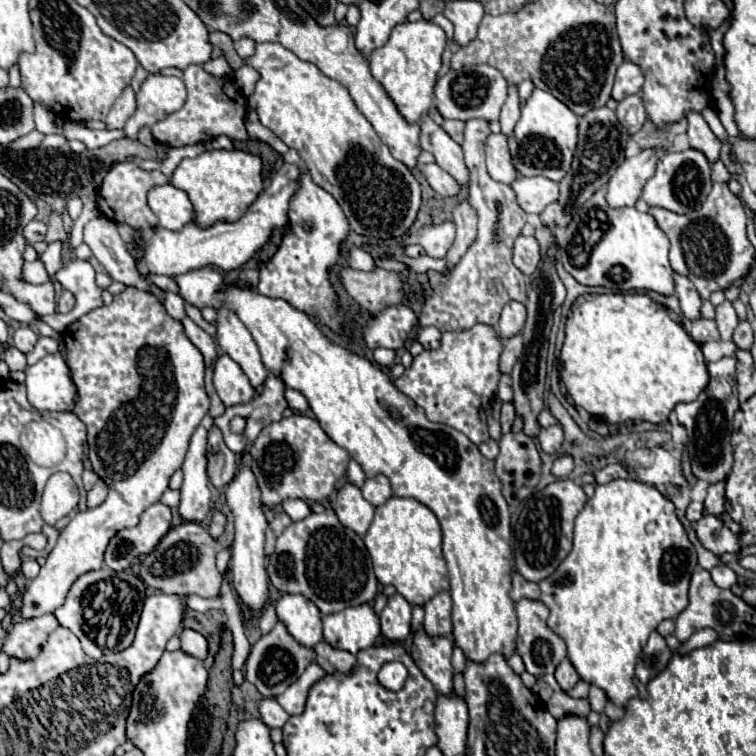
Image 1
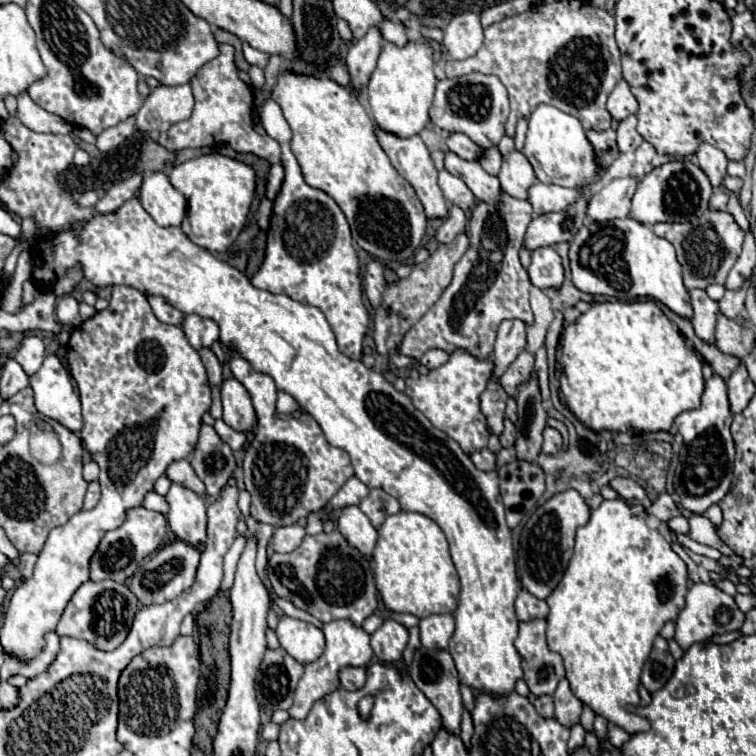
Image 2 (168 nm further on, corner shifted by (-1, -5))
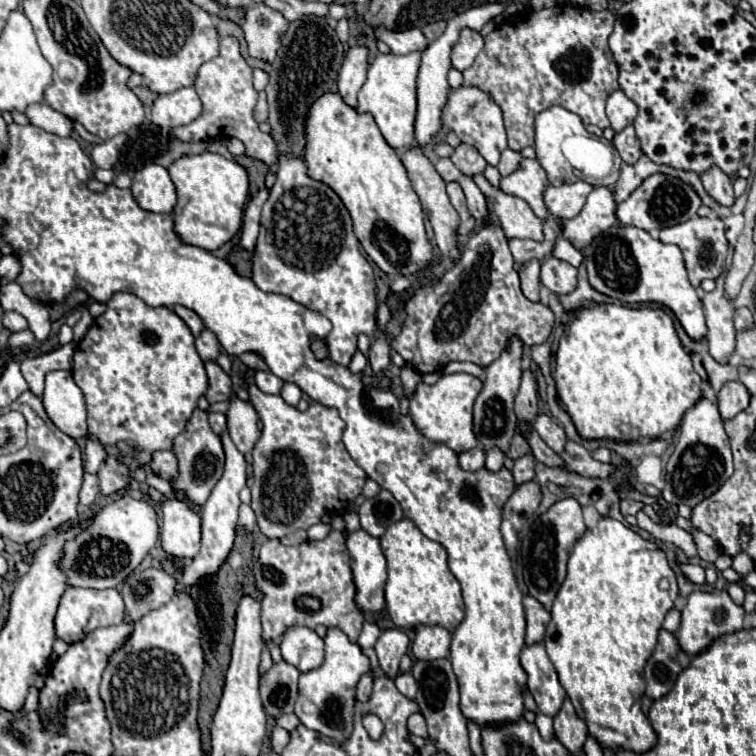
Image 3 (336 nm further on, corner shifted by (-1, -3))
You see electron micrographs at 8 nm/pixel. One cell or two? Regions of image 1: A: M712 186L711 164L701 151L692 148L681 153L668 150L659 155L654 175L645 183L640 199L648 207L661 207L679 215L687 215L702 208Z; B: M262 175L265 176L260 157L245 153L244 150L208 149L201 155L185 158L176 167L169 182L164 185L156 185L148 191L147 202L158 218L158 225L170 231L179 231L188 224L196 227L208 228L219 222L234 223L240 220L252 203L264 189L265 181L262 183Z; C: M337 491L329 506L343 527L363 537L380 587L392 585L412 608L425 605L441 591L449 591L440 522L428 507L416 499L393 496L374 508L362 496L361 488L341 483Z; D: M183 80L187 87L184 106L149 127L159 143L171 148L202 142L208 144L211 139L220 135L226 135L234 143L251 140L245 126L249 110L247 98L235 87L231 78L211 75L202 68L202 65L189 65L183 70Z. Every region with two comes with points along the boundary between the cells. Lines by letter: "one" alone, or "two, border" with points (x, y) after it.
A: one
B: two, border (169, 182), (180, 188), (187, 195), (193, 207), (191, 223)
C: two, border (375, 508), (372, 520), (363, 538)
D: one

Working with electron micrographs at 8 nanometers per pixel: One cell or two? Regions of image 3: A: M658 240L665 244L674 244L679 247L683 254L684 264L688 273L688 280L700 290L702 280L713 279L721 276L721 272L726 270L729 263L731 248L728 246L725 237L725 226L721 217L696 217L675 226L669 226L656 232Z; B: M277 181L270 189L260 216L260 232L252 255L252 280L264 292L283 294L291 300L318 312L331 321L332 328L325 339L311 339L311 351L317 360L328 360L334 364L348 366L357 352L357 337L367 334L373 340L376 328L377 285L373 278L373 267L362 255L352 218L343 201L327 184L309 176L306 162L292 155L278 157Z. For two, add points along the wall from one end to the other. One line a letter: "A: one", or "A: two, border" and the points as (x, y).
A: one
B: one

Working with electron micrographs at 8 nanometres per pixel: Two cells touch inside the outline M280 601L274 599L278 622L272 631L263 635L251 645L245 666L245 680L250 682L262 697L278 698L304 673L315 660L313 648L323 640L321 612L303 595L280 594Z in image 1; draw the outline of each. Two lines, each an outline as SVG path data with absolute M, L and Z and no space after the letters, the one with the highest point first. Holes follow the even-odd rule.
M280 594L280 601L274 599L278 622L286 626L288 633L303 647L313 650L314 646L323 640L323 623L321 612L309 599L303 595Z
M276 622L276 626L272 631L263 635L251 645L251 651L248 655L245 666L245 680L250 682L262 697L278 698L282 695L292 683L304 673L306 667L315 660L313 650L303 647L288 633L287 628L280 622Z

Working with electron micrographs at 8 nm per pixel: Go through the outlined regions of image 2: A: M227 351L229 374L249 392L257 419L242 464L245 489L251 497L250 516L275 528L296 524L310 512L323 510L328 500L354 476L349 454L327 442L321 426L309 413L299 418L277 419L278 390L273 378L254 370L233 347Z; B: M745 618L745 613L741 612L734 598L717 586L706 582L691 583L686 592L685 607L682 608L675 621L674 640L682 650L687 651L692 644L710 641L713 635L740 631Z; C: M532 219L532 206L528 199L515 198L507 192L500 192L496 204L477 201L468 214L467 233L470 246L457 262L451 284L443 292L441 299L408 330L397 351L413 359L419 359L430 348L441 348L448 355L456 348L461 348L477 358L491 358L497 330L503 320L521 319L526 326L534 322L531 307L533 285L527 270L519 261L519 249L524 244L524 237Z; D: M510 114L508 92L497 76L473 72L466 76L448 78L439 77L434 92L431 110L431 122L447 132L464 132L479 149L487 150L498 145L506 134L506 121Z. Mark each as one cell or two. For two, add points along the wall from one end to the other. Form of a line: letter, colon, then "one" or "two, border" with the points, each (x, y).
A: one
B: one
C: one
D: one

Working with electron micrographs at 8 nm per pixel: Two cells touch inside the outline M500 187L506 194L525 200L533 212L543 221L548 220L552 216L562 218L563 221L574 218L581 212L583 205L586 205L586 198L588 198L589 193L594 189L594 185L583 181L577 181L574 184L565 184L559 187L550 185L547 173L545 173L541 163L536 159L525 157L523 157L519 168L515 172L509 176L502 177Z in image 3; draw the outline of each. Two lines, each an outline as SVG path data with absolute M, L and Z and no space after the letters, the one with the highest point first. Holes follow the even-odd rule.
M525 157L515 172L500 180L503 192L525 200L533 212L543 221L552 217L544 201L544 192L549 185L547 173L541 163L536 159Z
M583 181L559 187L549 185L544 192L544 201L552 216L567 221L581 212L583 205L586 205L586 198L593 189L594 185Z

